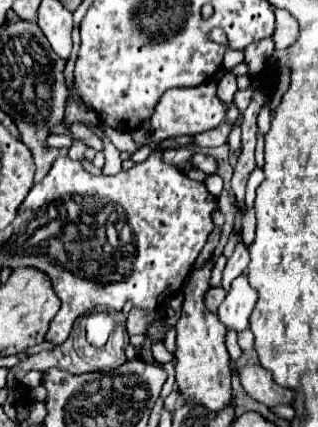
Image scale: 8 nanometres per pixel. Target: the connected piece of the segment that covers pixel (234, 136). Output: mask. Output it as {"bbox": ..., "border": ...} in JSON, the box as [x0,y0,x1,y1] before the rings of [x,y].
{"bbox":[227,114,241,150],"border":[[[241,114],[237,116],[235,122],[237,122],[237,126],[233,126],[233,130],[231,130],[231,134],[229,134],[229,140],[227,140],[227,144],[229,144],[231,150],[241,148]]]}

